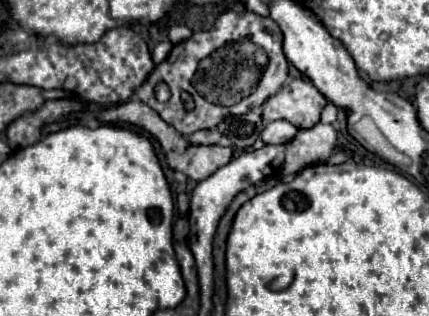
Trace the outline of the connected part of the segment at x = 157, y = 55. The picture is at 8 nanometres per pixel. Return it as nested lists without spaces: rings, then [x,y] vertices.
[[[168,40],[159,42],[152,51],[152,60],[158,65],[166,59],[168,52],[170,52],[172,44]]]

